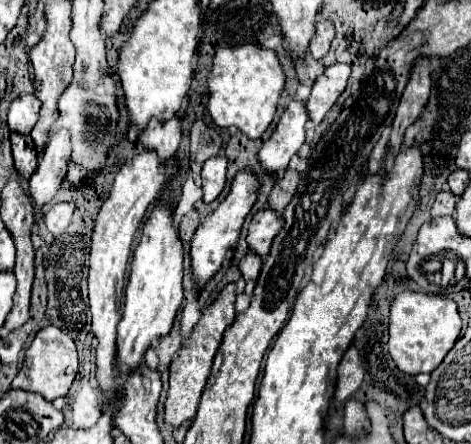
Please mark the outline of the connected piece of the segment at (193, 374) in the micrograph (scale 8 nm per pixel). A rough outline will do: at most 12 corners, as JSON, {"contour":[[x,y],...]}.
{"contour":[[235,284],[203,310],[169,368],[165,424],[197,412],[235,322]]}

